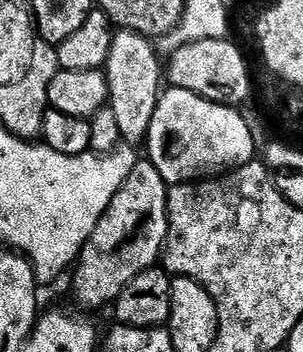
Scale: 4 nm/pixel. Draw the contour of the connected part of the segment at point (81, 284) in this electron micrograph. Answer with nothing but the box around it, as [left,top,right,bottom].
[72,161,169,310]

